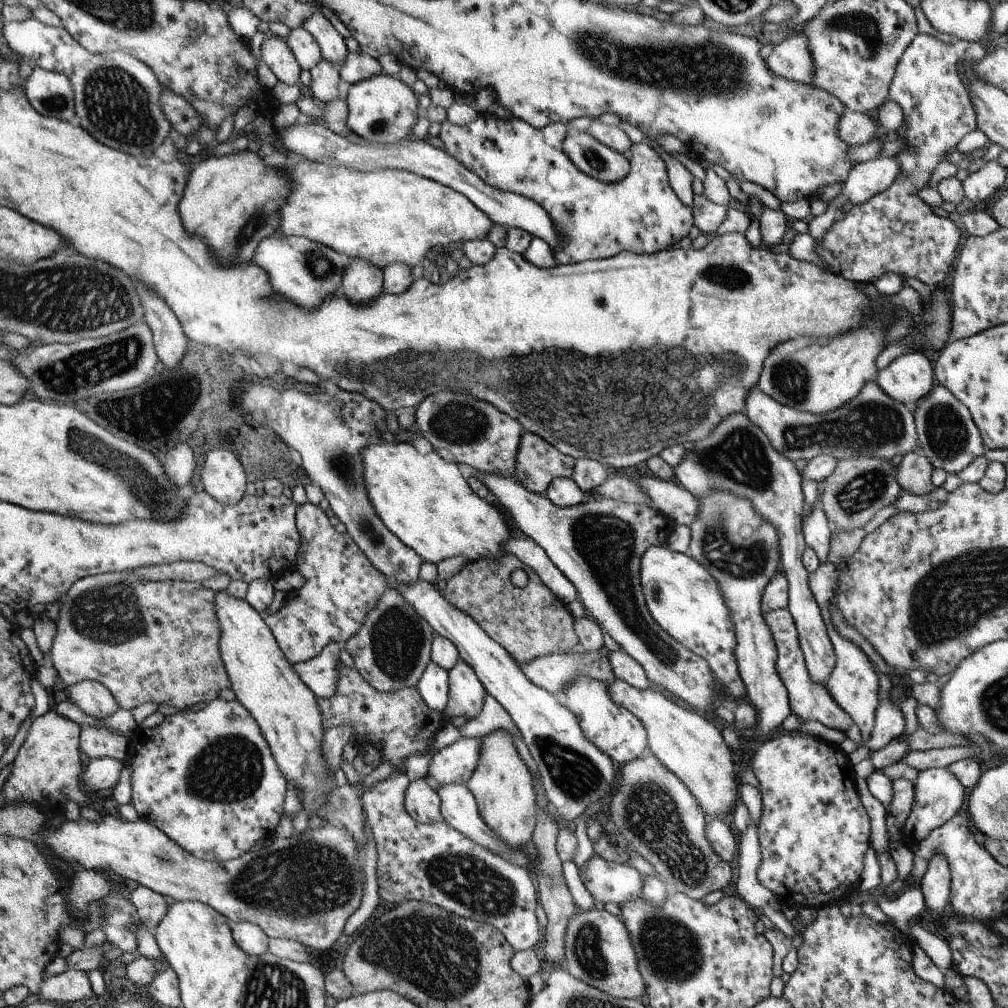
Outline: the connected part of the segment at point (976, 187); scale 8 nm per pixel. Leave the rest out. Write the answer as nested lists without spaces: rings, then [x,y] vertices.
[[[990,157],[990,161],[963,181],[967,203],[984,202],[1006,184],[1006,169]]]

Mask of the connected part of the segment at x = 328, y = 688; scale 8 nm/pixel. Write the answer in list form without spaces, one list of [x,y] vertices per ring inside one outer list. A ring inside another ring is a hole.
[[[328,643],[317,657],[293,667],[317,698],[330,698],[337,690],[340,663],[338,643]]]

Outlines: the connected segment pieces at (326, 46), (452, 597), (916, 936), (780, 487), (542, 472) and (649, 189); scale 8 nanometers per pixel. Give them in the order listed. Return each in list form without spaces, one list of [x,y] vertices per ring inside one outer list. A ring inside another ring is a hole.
[[[312,13],[301,24],[320,45],[324,59],[340,67],[349,54],[344,38],[323,13]]]
[[[512,553],[499,557],[495,561],[483,559],[478,563],[466,562],[458,574],[446,581],[446,588],[442,594],[447,601],[450,601],[450,604],[470,615],[491,638],[504,646],[510,654],[514,654],[518,664],[527,663],[539,656],[570,653],[572,650],[579,649],[579,638],[573,627],[576,623],[575,618],[570,616],[570,612],[562,606],[563,602],[540,580],[534,569],[526,566]],[[517,568],[524,570],[528,577],[528,584],[523,588],[514,586],[510,579],[510,574]]]
[[[914,921],[914,926],[908,928],[911,932],[913,942],[918,944],[924,952],[928,955],[928,958],[939,968],[940,971],[945,972],[949,968],[953,967],[953,956],[946,941],[942,938],[938,938],[936,934],[931,934],[928,930],[924,930],[922,926],[919,926]]]
[[[736,413],[721,421],[717,428],[706,438],[686,446],[687,455],[682,461],[680,467],[677,467],[678,484],[687,488],[696,498],[707,495],[714,489],[726,489],[727,491],[736,493],[742,498],[747,498],[752,501],[755,511],[766,517],[778,531],[780,548],[781,548],[781,563],[783,573],[789,582],[789,605],[787,608],[792,613],[795,620],[795,625],[799,634],[799,643],[805,658],[806,668],[808,669],[810,678],[819,685],[825,684],[829,676],[834,670],[837,656],[835,655],[834,647],[828,637],[828,630],[824,625],[822,612],[808,587],[809,572],[803,565],[803,552],[806,544],[802,532],[803,518],[801,517],[804,506],[804,494],[801,487],[801,474],[798,473],[796,466],[791,460],[782,456],[774,450],[770,440],[755,424],[750,422],[750,419],[744,413]]]
[[[524,431],[521,436],[520,450],[517,452],[517,470],[520,484],[532,492],[545,492],[550,481],[556,477],[571,478],[574,472],[575,459],[562,454],[555,446],[548,444],[543,438]]]
[[[486,112],[479,114],[474,122],[464,126],[443,121],[439,137],[444,143],[445,151],[470,169],[470,172],[477,173],[486,184],[526,197],[545,209],[560,234],[559,245],[552,249],[558,265],[605,259],[618,255],[622,250],[654,255],[658,251],[678,246],[680,240],[688,236],[690,228],[695,225],[693,209],[682,202],[670,184],[668,166],[656,149],[650,144],[634,143],[631,146],[629,174],[618,182],[605,183],[583,173],[566,156],[562,143],[567,133],[568,127],[564,123],[552,123],[548,127],[537,129],[517,117],[501,119]]]

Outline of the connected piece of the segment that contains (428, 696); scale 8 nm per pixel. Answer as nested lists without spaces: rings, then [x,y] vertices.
[[[430,661],[417,687],[431,709],[444,712],[449,701],[449,671],[438,666],[434,661]]]

